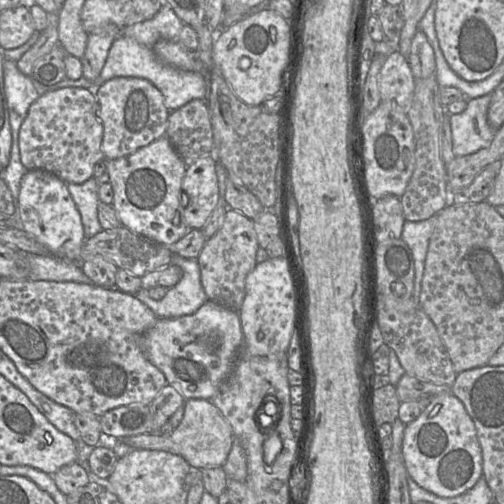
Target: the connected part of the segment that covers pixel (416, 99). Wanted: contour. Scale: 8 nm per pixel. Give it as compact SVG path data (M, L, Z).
M436 76L415 79L415 89L407 116L412 125L415 139L415 168L404 194L400 197L402 213L406 221L422 221L439 214L451 203L448 189L446 165L441 159L439 149L439 127L448 113L439 98L440 85Z

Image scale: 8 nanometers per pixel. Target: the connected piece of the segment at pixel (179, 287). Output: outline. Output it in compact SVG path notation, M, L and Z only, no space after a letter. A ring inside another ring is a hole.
M173 253L173 264L178 265L183 276L173 287L167 290L166 295L161 300L154 300L148 295L148 290L140 289L134 296L149 307L159 318L178 318L181 316L194 314L207 300L204 288L201 283L201 272L197 259L183 258Z

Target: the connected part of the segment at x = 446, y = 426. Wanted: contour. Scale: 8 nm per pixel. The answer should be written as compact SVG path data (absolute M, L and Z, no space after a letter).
M453 394L436 395L419 417L406 425L402 458L409 477L421 488L442 498L451 498L467 492L483 475L482 449L475 424L463 403Z

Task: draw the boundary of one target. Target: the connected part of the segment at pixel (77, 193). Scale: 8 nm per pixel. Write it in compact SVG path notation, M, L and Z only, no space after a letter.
M93 176L82 184L67 183L67 187L81 215L86 238L95 236L102 230L98 219L100 200L96 177Z

